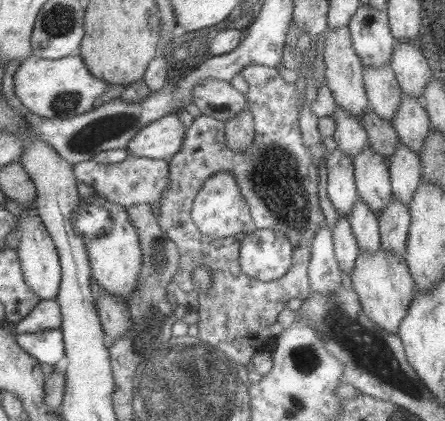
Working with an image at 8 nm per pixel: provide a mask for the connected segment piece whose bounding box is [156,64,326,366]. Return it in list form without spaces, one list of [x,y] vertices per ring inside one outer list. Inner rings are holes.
[[[252,65],[242,68],[240,74],[249,84],[247,94],[247,106],[251,111],[253,120],[255,121],[255,138],[252,146],[248,150],[236,150],[233,152],[230,146],[224,146],[224,142],[220,142],[221,123],[213,117],[201,115],[198,119],[194,119],[194,123],[186,135],[180,150],[170,158],[168,174],[168,186],[162,194],[162,202],[156,210],[156,218],[158,224],[164,229],[168,238],[172,239],[178,251],[180,251],[181,264],[178,272],[174,274],[172,283],[176,284],[186,293],[195,291],[196,283],[192,279],[194,269],[205,267],[212,270],[214,281],[212,285],[206,289],[206,292],[198,292],[198,330],[199,334],[196,338],[200,338],[202,342],[208,343],[210,346],[219,348],[222,353],[234,361],[236,364],[247,366],[252,362],[252,358],[256,352],[264,350],[272,350],[270,337],[270,326],[278,320],[278,314],[281,310],[287,308],[288,301],[291,298],[306,299],[310,295],[310,279],[309,265],[311,262],[312,243],[314,235],[326,224],[324,213],[320,208],[318,201],[318,167],[314,164],[314,156],[310,152],[310,148],[304,144],[301,131],[299,130],[299,109],[298,100],[296,100],[296,82],[288,84],[286,80],[278,74],[276,68],[270,68],[263,65]],[[222,171],[228,171],[236,177],[236,183],[240,187],[240,192],[244,195],[248,203],[251,217],[257,229],[274,229],[282,231],[284,236],[288,237],[288,241],[292,243],[293,260],[288,272],[284,276],[270,282],[262,282],[244,274],[244,271],[238,264],[238,239],[230,240],[230,246],[222,248],[222,239],[206,236],[202,234],[196,226],[191,211],[193,210],[193,200],[198,195],[198,191],[204,185],[204,181],[208,177]]]

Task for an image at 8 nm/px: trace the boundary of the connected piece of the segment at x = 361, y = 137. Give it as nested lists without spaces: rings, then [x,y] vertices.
[[[336,106],[333,118],[336,122],[336,131],[334,132],[334,140],[340,151],[348,153],[348,156],[354,157],[369,144],[369,136],[364,129],[361,120],[354,116],[350,116],[342,108]]]

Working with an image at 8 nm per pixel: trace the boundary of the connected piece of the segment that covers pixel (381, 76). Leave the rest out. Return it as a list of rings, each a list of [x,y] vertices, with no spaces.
[[[364,68],[364,82],[370,108],[383,120],[393,122],[403,95],[393,68]]]

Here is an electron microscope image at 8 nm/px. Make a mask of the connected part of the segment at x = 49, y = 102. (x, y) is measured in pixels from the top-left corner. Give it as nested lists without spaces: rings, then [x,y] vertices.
[[[78,54],[57,60],[33,55],[16,74],[16,95],[45,118],[69,118],[88,113],[93,109],[94,100],[106,94],[108,88],[108,82],[96,77]]]

